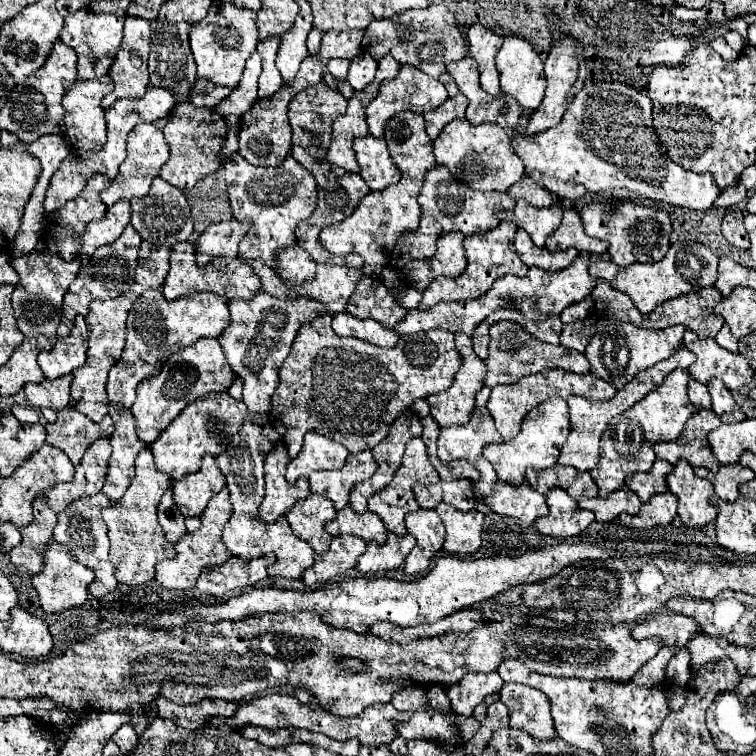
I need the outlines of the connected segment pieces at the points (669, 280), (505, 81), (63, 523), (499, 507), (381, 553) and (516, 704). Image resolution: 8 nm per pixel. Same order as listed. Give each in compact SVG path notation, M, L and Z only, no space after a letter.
M685 241L685 243L673 243L667 251L667 255L657 263L633 263L633 267L617 267L611 261L593 261L589 267L589 273L597 279L609 281L615 289L625 291L631 295L635 307L639 311L653 311L659 303L679 297L683 293L697 291L701 287L715 285L717 279L717 257L715 253L697 241Z
M505 37L501 49L495 55L495 63L499 69L499 81L501 81L501 89L505 93L511 93L523 109L537 109L541 105L543 93L545 93L545 73L543 73L543 61L539 57L539 53L531 47L531 43L527 39L521 37Z
M103 491L97 493L97 495L85 495L85 499L77 499L77 501L69 503L69 507L57 515L57 527L53 531L53 539L57 543L67 547L69 553L77 561L81 561L83 565L89 565L95 571L95 581L89 585L89 593L93 597L103 597L103 595L107 595L109 591L113 591L117 587L115 567L109 561L107 527L101 519L101 509L105 505L111 505L111 501L105 497Z
M497 481L493 485L491 495L483 497L483 501L495 513L517 517L527 525L531 525L537 517L547 515L545 495L533 491L533 487L529 487L527 481L521 487L513 487L513 483Z
M387 533L385 543L367 543L367 551L359 557L357 569L363 573L375 573L375 571L387 571L397 569L403 565L409 551L415 547L413 535L403 535L401 541L397 535Z
M505 683L499 699L509 707L513 729L525 731L527 735L533 735L533 739L541 741L557 737L549 699L541 691L521 683Z

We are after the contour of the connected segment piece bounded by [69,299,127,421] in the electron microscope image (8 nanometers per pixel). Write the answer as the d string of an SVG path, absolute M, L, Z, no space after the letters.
M113 299L107 301L93 301L87 313L87 329L89 329L89 349L87 349L87 363L73 371L71 383L71 407L79 413L87 415L91 421L101 421L107 415L107 371L109 367L121 357L125 347L125 321L127 311L125 307L113 307Z

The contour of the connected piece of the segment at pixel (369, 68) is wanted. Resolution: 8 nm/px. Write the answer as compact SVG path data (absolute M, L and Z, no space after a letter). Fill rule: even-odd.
M361 53L357 55L357 59L351 61L347 81L351 83L353 89L365 89L365 85L373 81L375 69L377 69L377 61L369 53Z

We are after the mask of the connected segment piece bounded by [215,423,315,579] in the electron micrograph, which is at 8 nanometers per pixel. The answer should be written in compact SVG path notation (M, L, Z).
M245 423L241 431L233 435L233 441L229 441L229 447L215 457L217 467L221 467L221 473L227 479L225 487L229 489L229 497L233 503L233 515L223 529L223 543L235 557L241 557L241 559L253 559L253 557L263 557L267 553L273 553L277 559L269 567L269 575L299 579L303 571L313 565L315 551L309 547L309 543L293 535L293 529L289 527L289 521L285 517L277 519L275 523L265 523L259 519L259 505L265 493L263 461L271 449L273 449L273 443L269 443L269 439L261 433L261 427L253 423Z

